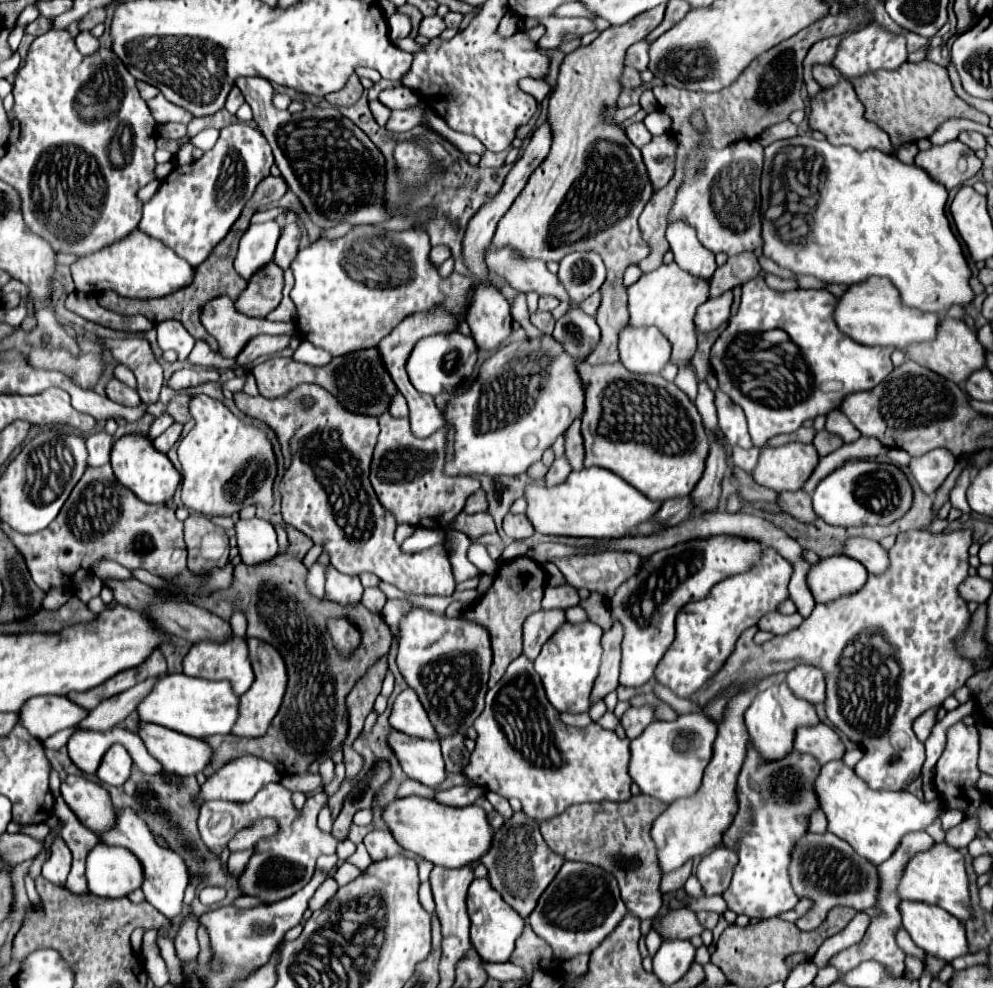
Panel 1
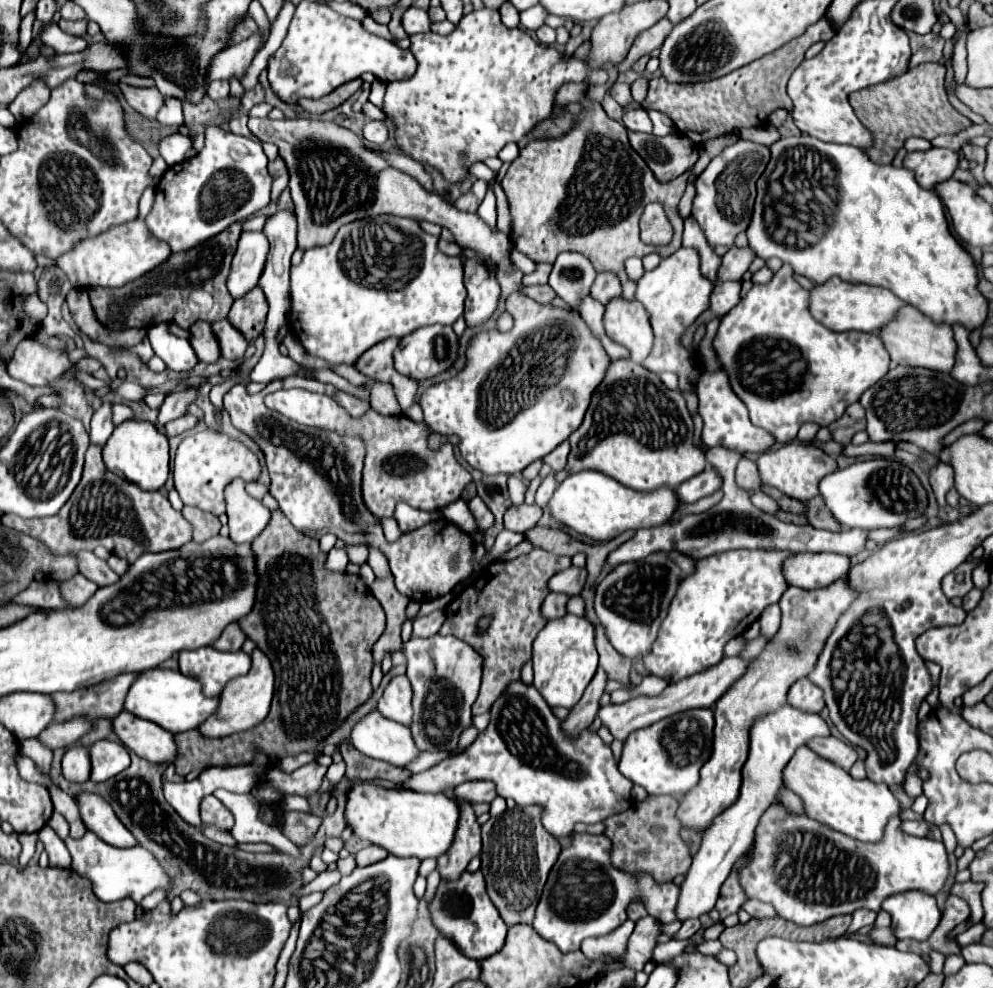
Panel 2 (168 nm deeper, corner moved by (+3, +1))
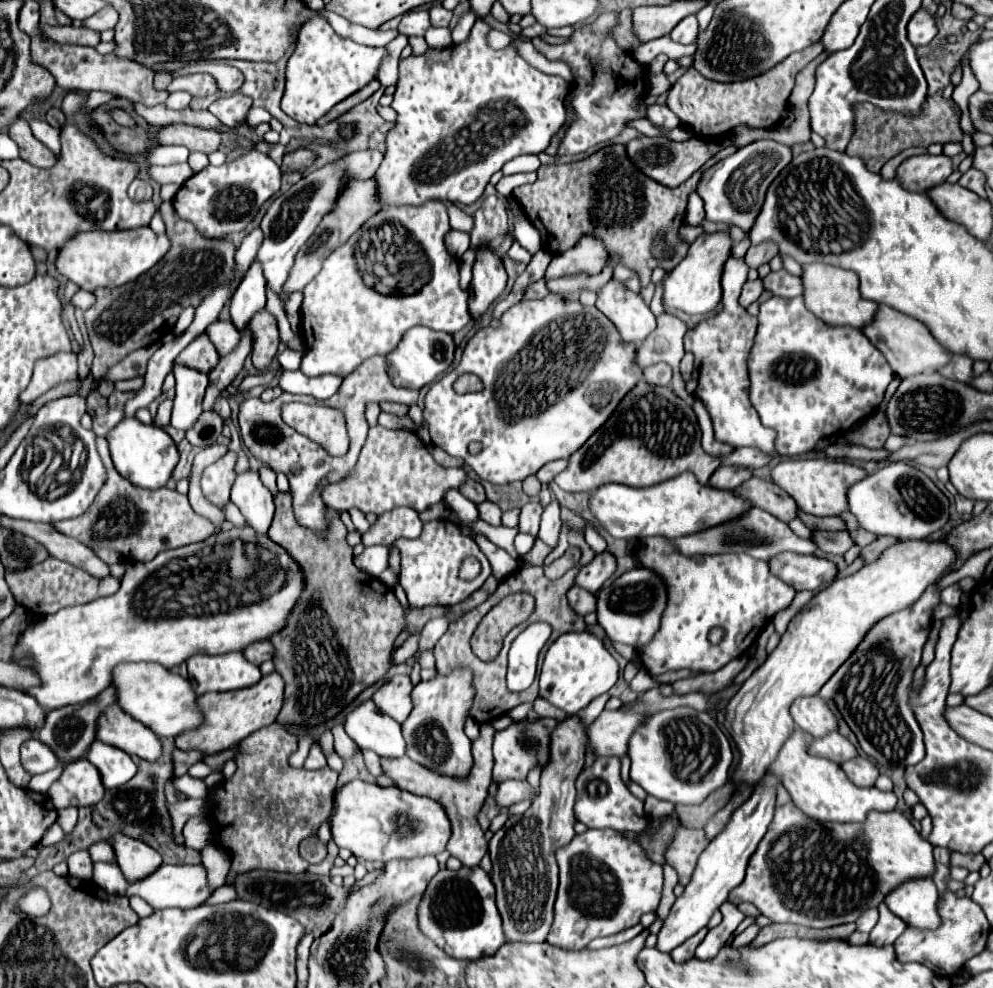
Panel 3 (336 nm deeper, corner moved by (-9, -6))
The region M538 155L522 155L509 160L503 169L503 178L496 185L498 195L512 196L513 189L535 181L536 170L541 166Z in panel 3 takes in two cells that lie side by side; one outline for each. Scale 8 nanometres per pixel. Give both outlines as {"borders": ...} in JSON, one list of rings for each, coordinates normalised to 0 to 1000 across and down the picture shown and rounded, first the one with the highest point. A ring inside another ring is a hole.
{"borders":[[[[526,157],[513,162],[507,171],[504,172],[508,177],[517,177],[521,175],[540,175],[545,168],[542,157]]],[[[521,175],[517,177],[507,177],[499,187],[502,197],[507,199],[516,198],[517,191],[527,188],[528,186],[537,185],[539,183],[538,175]]]]}

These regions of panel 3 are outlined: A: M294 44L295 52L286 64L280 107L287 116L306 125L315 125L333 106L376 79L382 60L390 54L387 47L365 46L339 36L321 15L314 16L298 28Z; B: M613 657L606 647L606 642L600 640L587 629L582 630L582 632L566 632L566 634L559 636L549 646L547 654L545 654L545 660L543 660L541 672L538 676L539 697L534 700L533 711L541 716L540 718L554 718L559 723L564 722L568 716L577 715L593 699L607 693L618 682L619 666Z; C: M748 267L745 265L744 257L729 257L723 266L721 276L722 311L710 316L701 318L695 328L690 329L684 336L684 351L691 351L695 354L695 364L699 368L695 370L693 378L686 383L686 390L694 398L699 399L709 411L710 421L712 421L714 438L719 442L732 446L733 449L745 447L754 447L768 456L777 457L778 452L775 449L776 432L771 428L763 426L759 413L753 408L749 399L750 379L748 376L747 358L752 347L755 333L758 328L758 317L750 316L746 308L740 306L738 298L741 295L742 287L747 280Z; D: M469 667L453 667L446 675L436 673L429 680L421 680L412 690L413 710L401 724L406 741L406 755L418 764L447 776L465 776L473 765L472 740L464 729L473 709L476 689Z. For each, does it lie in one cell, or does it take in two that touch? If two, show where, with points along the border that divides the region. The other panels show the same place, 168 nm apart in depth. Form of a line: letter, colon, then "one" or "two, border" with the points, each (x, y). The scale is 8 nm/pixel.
A: one
B: two, border (539, 697), (547, 699), (568, 715)
C: one
D: one

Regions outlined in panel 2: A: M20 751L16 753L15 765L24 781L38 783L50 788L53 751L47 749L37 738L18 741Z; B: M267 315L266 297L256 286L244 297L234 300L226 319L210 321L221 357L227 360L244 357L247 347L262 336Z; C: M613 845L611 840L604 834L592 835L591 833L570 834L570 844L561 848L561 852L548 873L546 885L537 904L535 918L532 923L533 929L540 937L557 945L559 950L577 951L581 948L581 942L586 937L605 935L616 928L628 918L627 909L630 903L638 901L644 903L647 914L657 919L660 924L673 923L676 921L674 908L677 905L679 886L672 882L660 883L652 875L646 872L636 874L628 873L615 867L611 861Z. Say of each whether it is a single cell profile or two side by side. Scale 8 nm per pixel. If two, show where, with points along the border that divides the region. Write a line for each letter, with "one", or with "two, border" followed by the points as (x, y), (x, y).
A: two, border (19, 752), (26, 755), (41, 773), (48, 776)
B: two, border (226, 318), (238, 331), (249, 344)
C: one

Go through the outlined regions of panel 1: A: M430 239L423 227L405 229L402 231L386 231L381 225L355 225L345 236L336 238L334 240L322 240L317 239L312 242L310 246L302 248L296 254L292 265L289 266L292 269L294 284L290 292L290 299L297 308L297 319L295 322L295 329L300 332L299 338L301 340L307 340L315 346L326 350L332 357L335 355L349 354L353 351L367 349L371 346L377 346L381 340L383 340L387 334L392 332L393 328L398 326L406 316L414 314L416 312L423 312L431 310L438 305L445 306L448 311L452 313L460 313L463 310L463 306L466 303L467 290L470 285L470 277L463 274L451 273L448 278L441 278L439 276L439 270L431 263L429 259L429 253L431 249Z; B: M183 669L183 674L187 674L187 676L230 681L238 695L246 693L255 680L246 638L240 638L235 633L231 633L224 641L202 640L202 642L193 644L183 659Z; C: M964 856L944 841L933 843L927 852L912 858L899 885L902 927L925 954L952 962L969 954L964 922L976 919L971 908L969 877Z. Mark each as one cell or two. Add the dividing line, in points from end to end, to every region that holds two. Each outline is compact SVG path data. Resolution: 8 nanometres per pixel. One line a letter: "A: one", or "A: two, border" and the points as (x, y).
A: one
B: one
C: two, border (902, 901), (907, 899), (938, 905), (963, 923)

